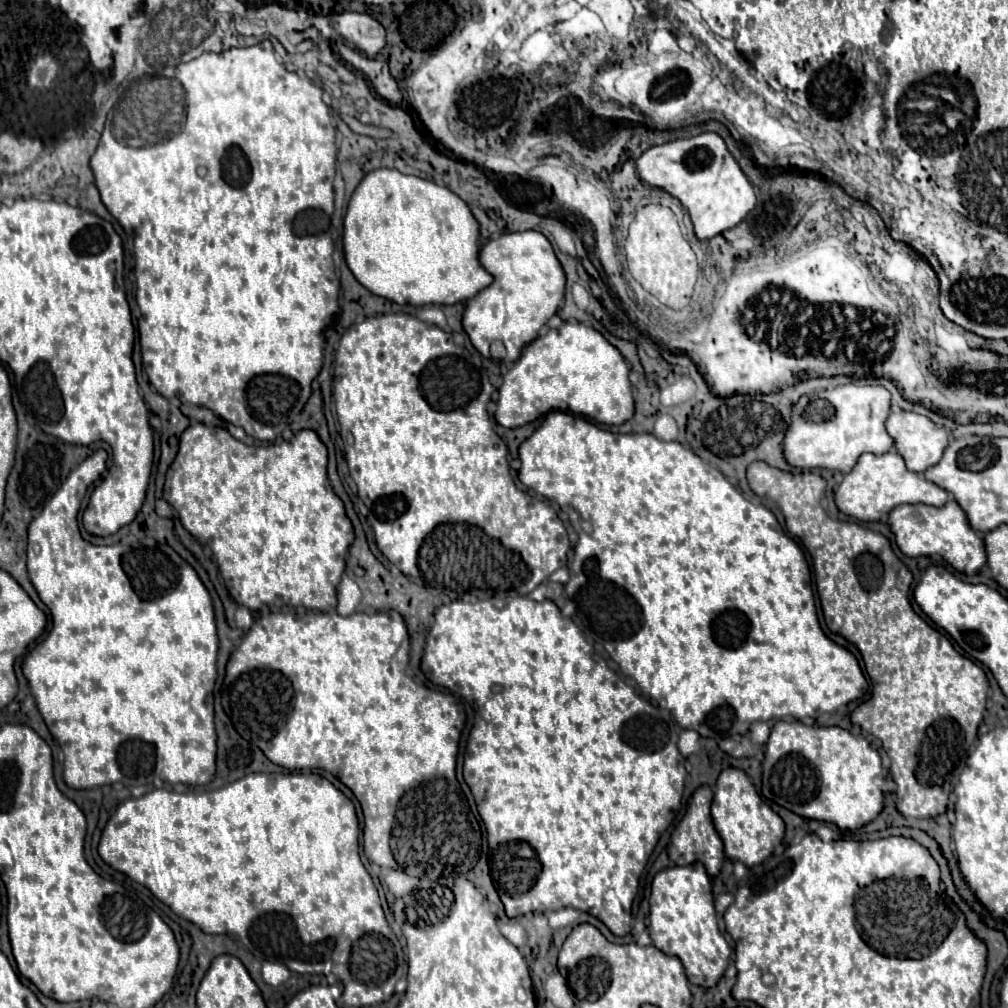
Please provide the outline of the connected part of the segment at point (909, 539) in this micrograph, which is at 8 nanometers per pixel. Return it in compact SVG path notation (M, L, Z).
M950 500L940 508L926 506L926 504L902 504L896 506L890 512L888 526L896 538L898 548L906 556L930 556L930 554L940 554L954 570L964 572L970 576L978 572L986 564L986 552L982 538L968 526L968 520L962 512L962 508Z

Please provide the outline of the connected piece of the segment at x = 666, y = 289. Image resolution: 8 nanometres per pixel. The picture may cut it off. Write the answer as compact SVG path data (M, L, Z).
M646 206L636 214L626 238L626 258L630 274L664 306L672 310L682 310L688 306L700 268L696 254L684 240L670 208Z

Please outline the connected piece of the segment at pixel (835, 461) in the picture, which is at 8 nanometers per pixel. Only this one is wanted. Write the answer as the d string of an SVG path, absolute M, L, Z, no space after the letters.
M846 384L806 396L792 414L784 434L784 460L800 470L826 468L850 472L860 454L884 454L894 446L894 440L884 428L888 410L890 392L884 386Z

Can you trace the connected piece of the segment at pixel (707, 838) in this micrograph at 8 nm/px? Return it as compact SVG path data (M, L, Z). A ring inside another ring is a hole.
M702 786L692 794L692 800L686 808L684 818L680 820L680 824L676 826L676 830L670 836L668 858L676 866L702 862L706 866L708 874L716 876L722 868L722 862L724 862L724 848L722 848L722 840L720 840L718 832L714 830L714 824L712 824L712 818L710 818L710 802L712 802L712 790L708 786Z

